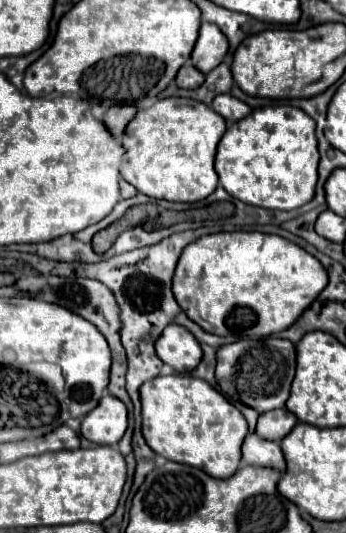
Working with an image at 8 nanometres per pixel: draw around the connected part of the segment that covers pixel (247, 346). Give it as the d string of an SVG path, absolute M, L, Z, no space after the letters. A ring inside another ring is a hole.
M265 337L265 339L241 339L229 345L221 345L217 349L217 367L215 367L215 379L219 387L233 399L241 401L247 407L253 407L257 413L267 413L279 407L285 407L285 401L289 397L289 387L295 375L295 345L287 339L277 337Z

